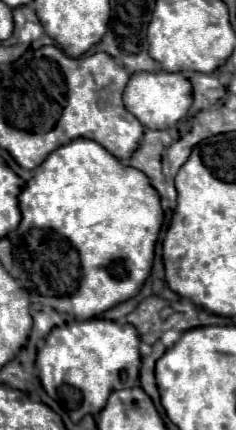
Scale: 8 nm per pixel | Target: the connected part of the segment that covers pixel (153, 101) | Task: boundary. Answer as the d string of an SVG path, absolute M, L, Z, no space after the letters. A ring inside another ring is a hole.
M136 72L124 90L124 106L142 126L150 130L166 130L188 114L192 106L192 84L180 72Z

